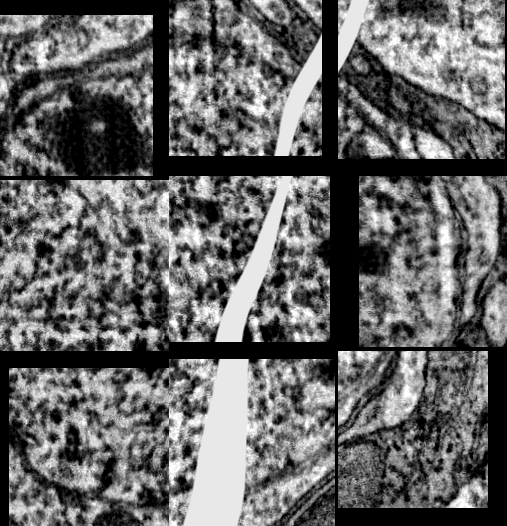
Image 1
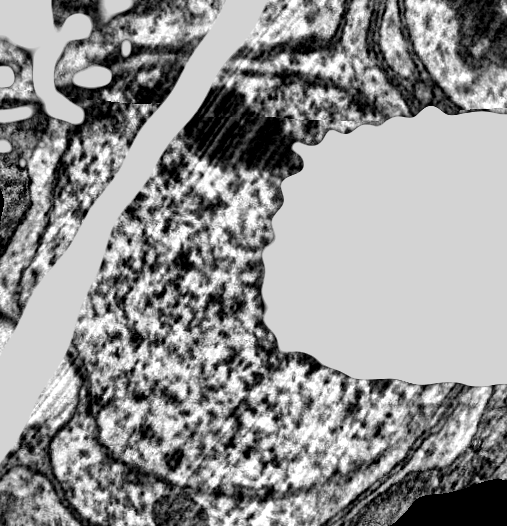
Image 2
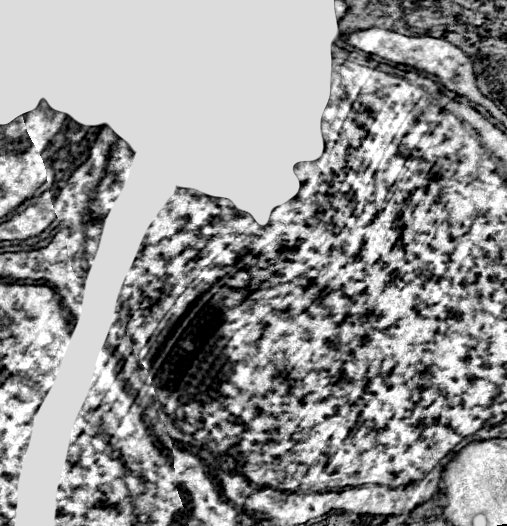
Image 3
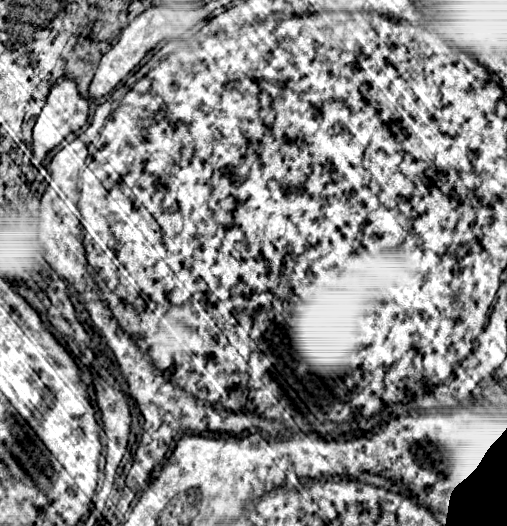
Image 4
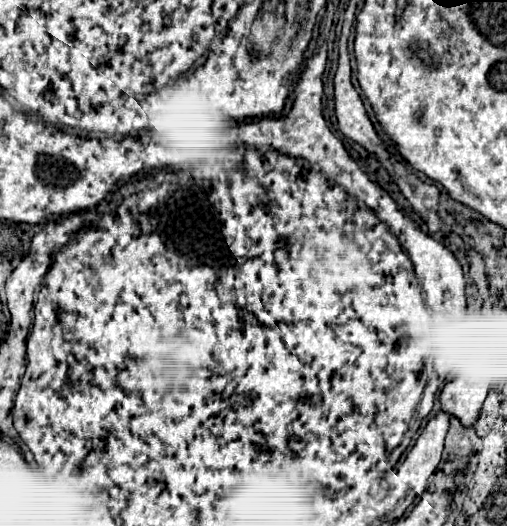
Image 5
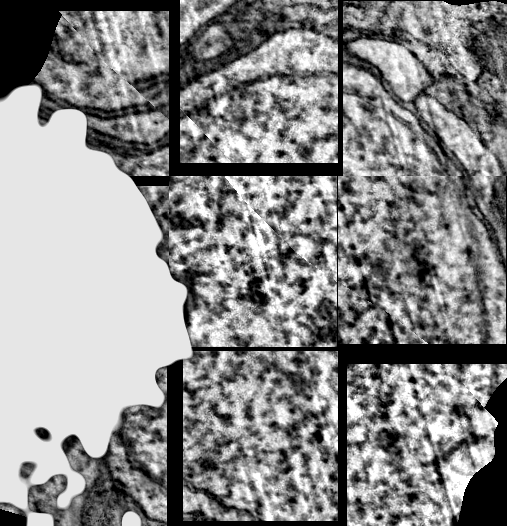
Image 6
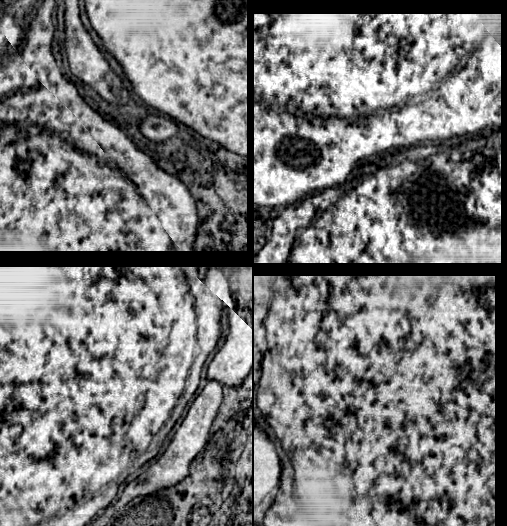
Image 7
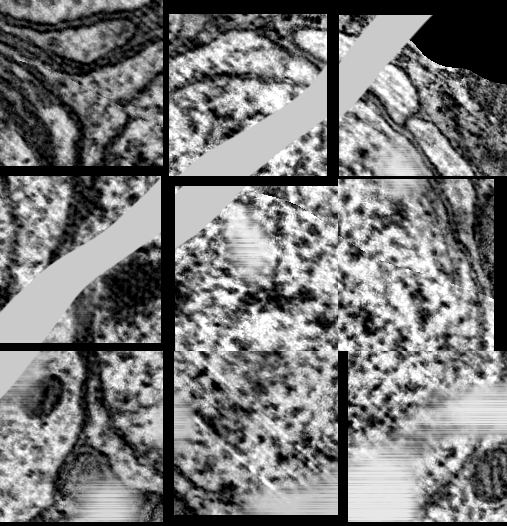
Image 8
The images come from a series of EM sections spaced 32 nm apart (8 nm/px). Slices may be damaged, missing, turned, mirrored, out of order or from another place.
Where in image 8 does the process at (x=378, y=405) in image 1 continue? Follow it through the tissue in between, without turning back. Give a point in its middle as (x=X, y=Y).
(x=455, y=169)

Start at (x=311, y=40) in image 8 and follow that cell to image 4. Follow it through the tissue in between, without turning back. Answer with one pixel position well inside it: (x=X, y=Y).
(x=65, y=110)

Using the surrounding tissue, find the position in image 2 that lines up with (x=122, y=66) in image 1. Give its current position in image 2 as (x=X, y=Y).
(x=251, y=64)

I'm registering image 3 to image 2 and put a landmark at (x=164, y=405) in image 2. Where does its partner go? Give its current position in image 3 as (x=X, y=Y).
(x=479, y=352)

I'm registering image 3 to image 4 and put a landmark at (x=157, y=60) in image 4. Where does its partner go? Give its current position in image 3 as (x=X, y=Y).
(x=409, y=79)

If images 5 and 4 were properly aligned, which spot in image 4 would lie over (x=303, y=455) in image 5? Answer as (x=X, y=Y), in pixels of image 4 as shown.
(x=250, y=125)

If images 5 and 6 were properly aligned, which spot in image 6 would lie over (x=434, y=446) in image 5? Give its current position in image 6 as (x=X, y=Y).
(x=450, y=121)

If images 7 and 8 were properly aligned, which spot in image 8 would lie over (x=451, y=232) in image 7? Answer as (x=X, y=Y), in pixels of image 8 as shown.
(x=181, y=299)

